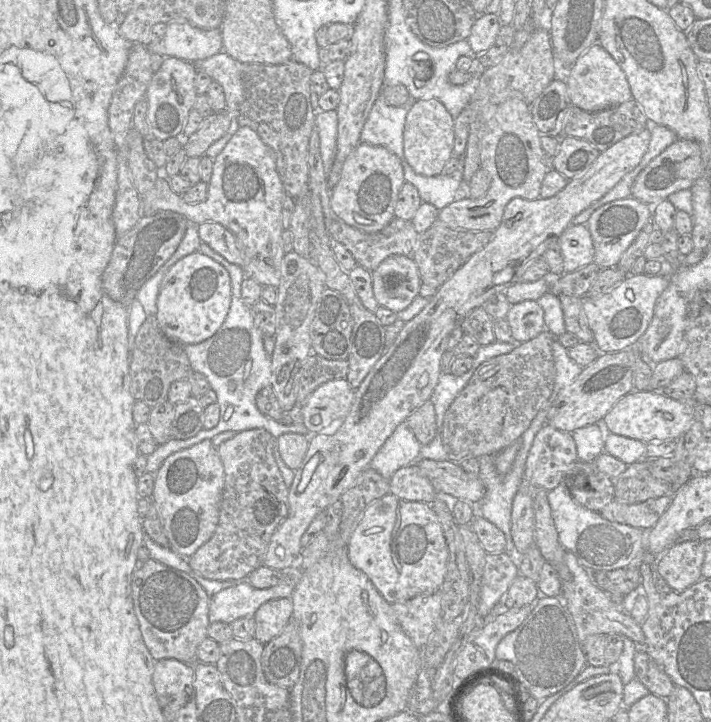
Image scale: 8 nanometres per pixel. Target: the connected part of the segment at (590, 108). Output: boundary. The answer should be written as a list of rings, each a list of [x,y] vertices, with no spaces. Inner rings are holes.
[[[598,42],[586,50],[566,72],[566,83],[572,105],[590,113],[614,108],[633,98],[625,73]]]

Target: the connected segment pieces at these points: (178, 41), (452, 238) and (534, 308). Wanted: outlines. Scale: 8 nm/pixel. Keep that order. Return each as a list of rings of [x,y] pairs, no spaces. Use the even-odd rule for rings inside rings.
[[[180,21],[167,23],[161,41],[146,46],[151,53],[153,73],[161,67],[165,57],[176,57],[194,63],[223,51],[221,28],[202,30]]]
[[[440,221],[419,235],[414,261],[417,264],[421,281],[439,288],[445,283],[474,253],[485,247],[493,238],[492,230],[464,230],[452,228]]]
[[[535,300],[512,304],[506,319],[518,344],[536,338],[545,330],[544,311]]]

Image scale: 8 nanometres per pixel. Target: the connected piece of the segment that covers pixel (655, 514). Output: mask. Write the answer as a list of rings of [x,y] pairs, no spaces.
[[[672,496],[648,499],[635,504],[626,504],[613,500],[604,506],[599,514],[609,521],[649,531],[666,511],[671,500]]]

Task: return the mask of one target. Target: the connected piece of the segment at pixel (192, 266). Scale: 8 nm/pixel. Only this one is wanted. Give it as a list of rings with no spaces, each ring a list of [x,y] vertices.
[[[196,251],[178,260],[165,274],[157,298],[156,319],[170,340],[181,345],[197,344],[220,329],[230,310],[231,300],[228,271],[211,257]]]

